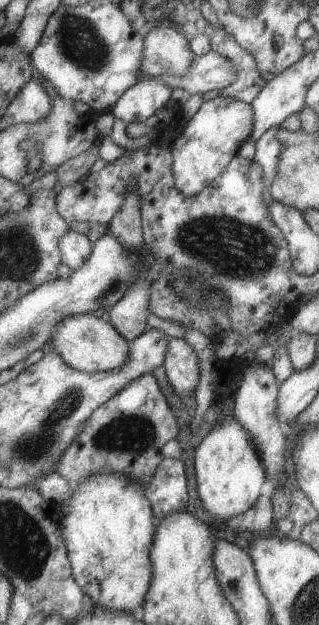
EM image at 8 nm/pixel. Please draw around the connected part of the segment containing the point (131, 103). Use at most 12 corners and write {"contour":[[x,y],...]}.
{"contour":[[138,79],[110,112],[126,124],[170,105],[160,79]]}

